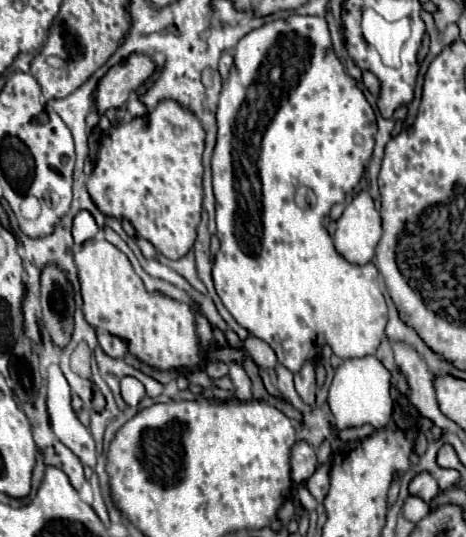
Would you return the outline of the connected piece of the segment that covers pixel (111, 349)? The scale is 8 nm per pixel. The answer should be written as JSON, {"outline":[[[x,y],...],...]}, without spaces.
{"outline":[[[99,333],[99,345],[101,345],[101,349],[109,355],[109,357],[113,357],[113,359],[123,359],[125,357],[125,353],[127,353],[127,345],[125,345],[125,341],[123,339],[119,339],[119,337],[113,337],[113,335],[109,335],[109,333]]]}

